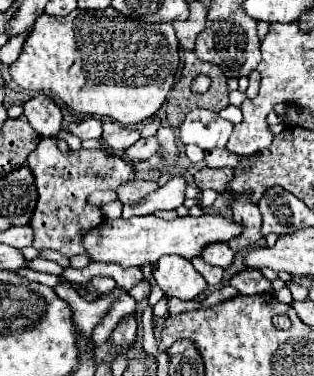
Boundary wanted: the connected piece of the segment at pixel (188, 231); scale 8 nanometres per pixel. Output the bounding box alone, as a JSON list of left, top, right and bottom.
[82,214,242,268]

